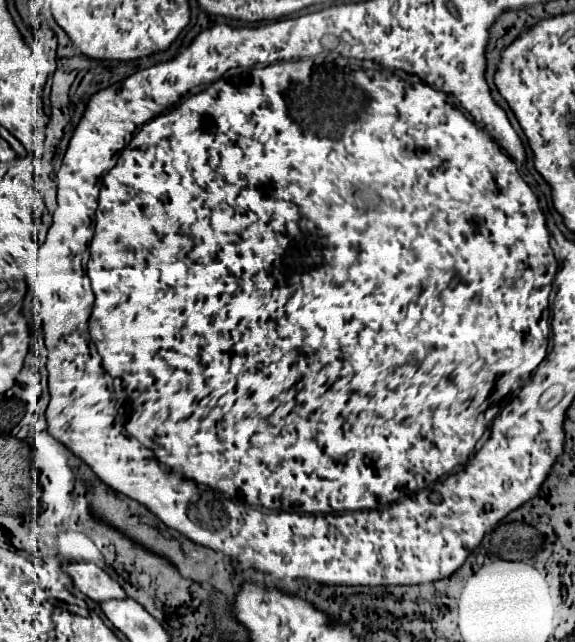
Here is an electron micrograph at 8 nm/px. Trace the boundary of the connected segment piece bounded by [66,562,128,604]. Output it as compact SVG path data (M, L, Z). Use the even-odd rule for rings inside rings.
M68 564L66 572L72 576L76 588L98 604L102 604L104 600L128 598L124 588L118 582L112 582L112 578L96 564Z

